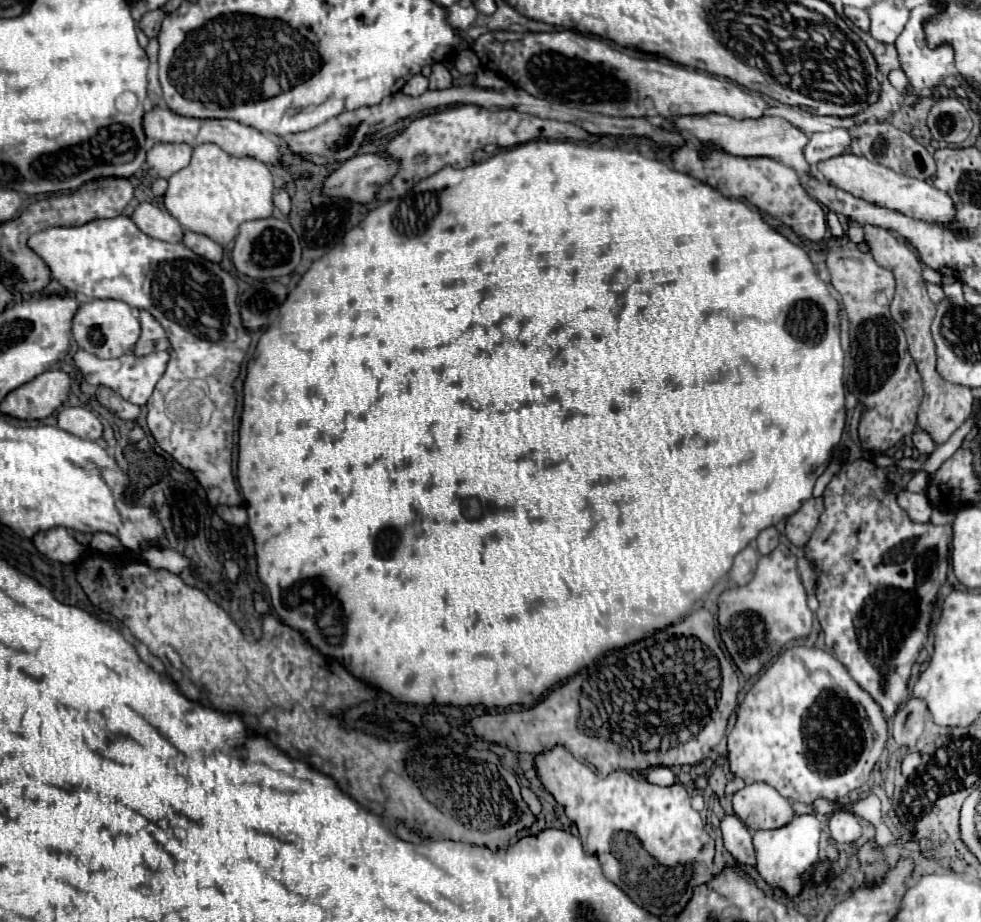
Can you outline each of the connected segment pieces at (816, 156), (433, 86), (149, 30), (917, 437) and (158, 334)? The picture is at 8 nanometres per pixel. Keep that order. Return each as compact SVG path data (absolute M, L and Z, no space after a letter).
M831 130L825 134L813 134L807 148L805 148L805 158L811 166L815 166L821 160L827 160L831 156L847 152L851 146L851 134L849 130Z
M433 64L433 72L429 76L429 90L445 90L451 88L453 80L451 80L451 72L447 70L445 64Z
M153 10L153 12L147 12L147 14L141 18L139 26L141 26L141 30L143 30L149 38L155 38L155 36L159 34L159 28L161 28L163 18L165 18L165 12L163 12L163 10Z
M917 430L917 432L913 432L911 440L913 440L915 448L917 448L921 454L931 454L931 452L935 450L935 442L931 440L931 436L929 436L925 430Z
M141 310L139 322L141 322L141 336L139 336L139 342L135 342L133 354L143 356L143 354L151 354L155 350L169 350L171 348L163 326L149 312Z

